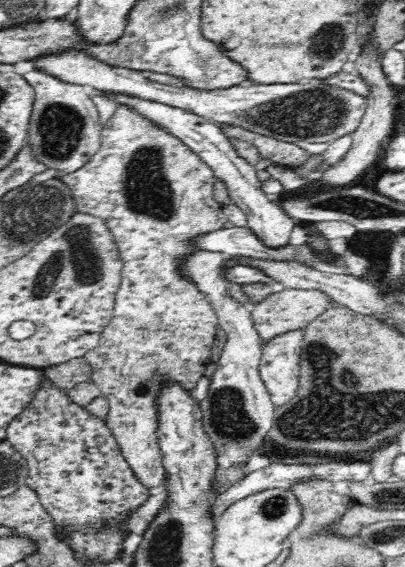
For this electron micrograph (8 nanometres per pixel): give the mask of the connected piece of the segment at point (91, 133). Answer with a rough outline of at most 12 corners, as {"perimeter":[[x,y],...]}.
{"perimeter":[[36,68],[26,144],[45,169],[75,173],[101,146],[87,86]]}

